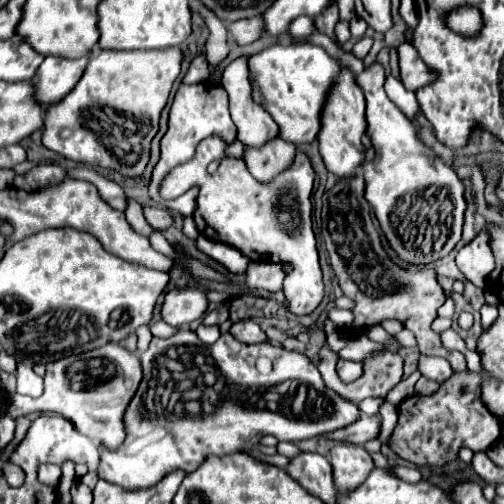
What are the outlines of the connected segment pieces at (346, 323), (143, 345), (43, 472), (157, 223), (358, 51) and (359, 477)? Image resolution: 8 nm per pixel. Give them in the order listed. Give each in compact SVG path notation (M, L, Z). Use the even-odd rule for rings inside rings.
M334 308L334 310L330 312L330 320L336 324L336 328L344 330L344 328L350 328L350 326L352 326L354 314L348 312L348 310L338 310L338 308Z
M148 325L140 326L140 328L136 330L136 335L137 335L136 353L140 354L145 352L148 349L149 344L153 338L153 335L151 334L149 330Z
M41 464L38 467L37 479L43 484L58 486L62 475L60 470L61 467L54 464Z
M142 206L142 212L144 212L144 218L146 222L156 228L156 230L162 230L166 226L172 224L172 218L170 218L170 212L166 208L156 208L156 206Z
M365 36L355 44L353 48L353 54L357 58L364 59L369 53L372 45L373 45L373 38Z
M338 444L330 450L330 464L334 468L334 480L338 492L350 494L356 490L372 472L374 462L362 446Z

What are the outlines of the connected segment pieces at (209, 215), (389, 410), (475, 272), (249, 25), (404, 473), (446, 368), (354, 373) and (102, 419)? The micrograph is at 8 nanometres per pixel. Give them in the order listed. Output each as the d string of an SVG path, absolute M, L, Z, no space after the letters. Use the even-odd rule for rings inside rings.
M208 136L198 144L196 156L192 162L174 168L178 174L168 174L164 182L176 180L192 180L192 184L200 186L196 214L204 220L202 234L214 236L216 240L238 248L244 256L252 260L252 252L260 254L262 262L284 262L292 264L296 278L294 278L294 294L290 300L294 314L310 314L318 308L324 298L324 280L318 262L318 248L316 236L312 230L312 184L314 184L314 170L310 158L304 152L296 152L294 162L280 172L270 182L258 182L246 168L242 158L228 158L226 156L228 144L220 136ZM216 162L216 170L210 172L210 164ZM284 198L294 200L294 214L292 224L282 224L278 218L276 204Z
M384 402L382 406L380 406L380 436L378 436L378 440L382 442L382 444L388 444L388 440L390 440L390 436L392 436L392 432L394 432L394 426L396 426L396 422L398 422L398 408L392 404L392 402Z
M482 230L470 244L466 244L456 254L456 266L464 274L466 280L484 278L484 274L490 274L494 270L490 234Z
M256 16L252 20L238 20L236 24L230 24L228 32L238 46L246 46L258 40L264 34L264 28L260 28L260 16Z
M394 468L394 472L396 472L396 476L402 476L402 480L404 482L420 482L420 478L422 478L422 474L416 470L416 468Z
M420 356L420 366L418 368L420 368L422 376L426 376L428 380L434 380L438 384L446 382L454 374L450 362L446 358L436 358L436 356L430 356L430 358Z
M340 358L338 364L336 364L336 372L340 376L342 382L354 382L356 378L362 376L362 364L360 362L352 362L352 360L344 360Z
M106 344L92 352L78 356L66 356L46 364L44 392L34 400L32 410L60 414L76 426L78 432L104 444L106 448L118 448L124 442L122 414L128 400L134 396L142 380L142 366L136 354L124 350L120 344Z

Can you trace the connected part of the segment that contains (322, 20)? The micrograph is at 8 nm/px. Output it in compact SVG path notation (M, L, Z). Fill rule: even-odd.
M330 4L320 16L314 18L314 22L316 22L318 32L324 32L330 38L334 38L334 26L338 22L338 6L336 4Z

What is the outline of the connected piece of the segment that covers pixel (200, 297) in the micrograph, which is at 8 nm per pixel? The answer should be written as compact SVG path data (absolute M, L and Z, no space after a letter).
M172 288L164 296L162 320L170 326L188 326L198 320L208 308L206 290L202 288Z

